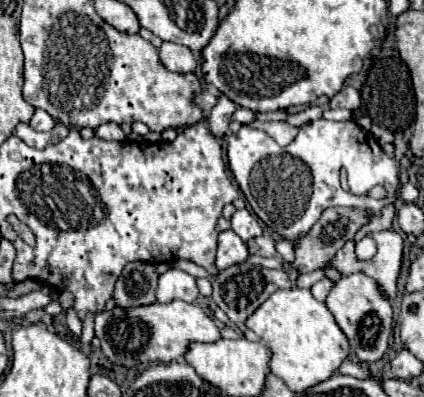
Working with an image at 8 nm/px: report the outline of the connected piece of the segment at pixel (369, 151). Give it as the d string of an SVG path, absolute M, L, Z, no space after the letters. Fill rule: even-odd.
M324 121L324 123L312 123L312 125L310 125L310 127L300 127L300 131L298 131L298 135L296 135L296 139L294 139L294 141L292 141L292 143L290 143L290 145L286 145L286 147L280 147L280 145L278 145L278 143L276 143L276 141L274 141L274 139L272 139L272 137L270 137L270 135L268 135L268 133L264 133L264 131L260 131L260 129L252 129L252 127L244 127L244 125L242 125L242 127L240 127L240 131L238 131L238 133L232 133L232 135L230 135L230 137L228 137L228 151L226 151L226 155L228 155L228 165L230 165L230 169L232 169L232 173L234 173L234 179L236 179L236 181L238 181L238 185L240 185L240 189L242 189L242 193L244 193L244 197L246 197L246 199L248 199L248 203L250 203L250 207L252 207L252 209L254 209L254 213L256 213L256 215L258 215L258 217L260 217L260 219L262 219L262 221L264 221L264 223L266 223L266 225L268 225L268 227L270 227L270 229L272 229L272 231L274 231L274 233L278 233L278 235L280 235L280 237L282 237L282 239L288 239L288 241L290 241L290 243L296 243L296 241L298 241L298 239L300 239L300 237L302 237L302 235L306 235L306 233L308 233L308 231L310 231L310 227L312 227L312 225L314 225L314 223L316 223L316 219L320 219L320 215L322 215L322 211L324 211L324 209L328 209L328 207L364 207L364 209L382 209L382 207L384 207L384 205L386 205L386 203L394 203L394 201L396 201L396 193L398 193L398 189L396 189L396 191L388 191L388 189L386 189L386 187L400 187L400 181L398 181L398 167L400 167L400 157L402 157L402 155L404 155L404 153L406 153L406 149L408 149L408 141L406 141L406 137L405 137L405 136L404 136L404 135L403 135L403 133L396 133L396 134L395 134L395 140L394 140L394 143L393 143L393 146L394 146L394 151L396 151L396 155L394 155L394 159L392 159L392 157L388 157L388 155L386 155L386 153L384 153L384 151L382 151L382 149L380 149L380 145L378 145L378 143L376 143L376 139L374 139L374 137L372 137L372 135L370 135L370 133L366 133L366 131L362 131L362 129L360 129L360 127L356 127L356 123L352 123L352 121L342 121L342 123L338 123L338 121ZM306 171L310 171L310 175L312 175L312 181L310 181L310 183L306 183ZM376 183L378 183L378 185L382 185L382 187L384 187L384 189L386 189L386 197L384 197L384 199L374 199L374 197L372 197L372 195L370 195L370 189L372 189L372 187L376 187Z

